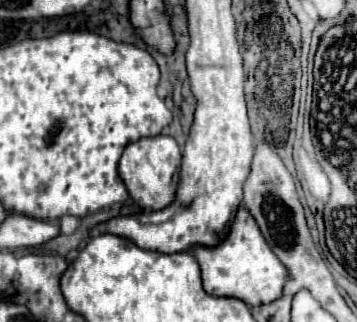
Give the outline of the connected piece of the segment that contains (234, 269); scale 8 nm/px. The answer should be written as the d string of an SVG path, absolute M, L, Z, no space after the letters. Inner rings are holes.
M241 205L231 223L229 233L217 247L193 247L191 249L201 265L203 289L215 297L237 297L249 305L261 305L275 301L283 293L283 283L287 269L269 249L265 237L261 235L255 219Z

